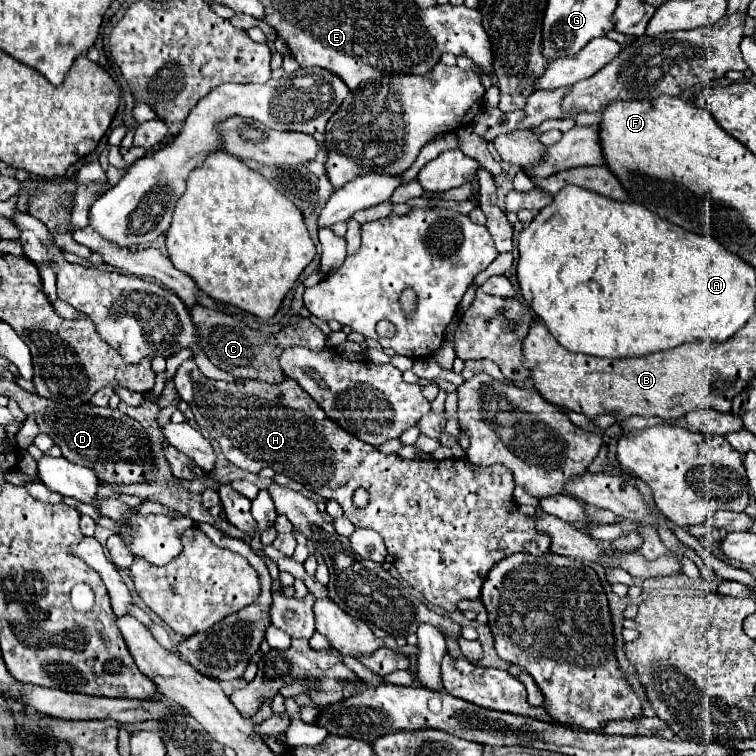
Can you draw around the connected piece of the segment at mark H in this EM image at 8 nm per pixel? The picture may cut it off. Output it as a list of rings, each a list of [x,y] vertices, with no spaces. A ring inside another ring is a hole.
[[[185,360],[177,374],[175,374],[175,388],[177,388],[177,394],[183,402],[187,402],[195,414],[195,422],[199,424],[201,430],[207,430],[211,434],[211,438],[215,438],[219,444],[221,444],[221,450],[225,454],[225,458],[229,462],[233,462],[235,466],[239,466],[241,470],[245,472],[259,472],[263,468],[273,468],[275,472],[281,472],[285,476],[289,476],[291,480],[297,480],[299,484],[303,484],[307,490],[319,494],[321,498],[327,498],[327,500],[337,500],[343,508],[343,516],[355,526],[355,528],[369,528],[369,530],[375,530],[377,534],[383,536],[385,540],[385,546],[389,550],[389,554],[395,554],[399,556],[395,560],[395,568],[399,570],[401,578],[405,578],[413,588],[417,588],[419,592],[423,592],[423,596],[427,598],[427,602],[431,602],[433,606],[439,606],[447,612],[453,612],[457,608],[457,602],[463,600],[463,598],[469,598],[469,600],[475,600],[479,598],[481,594],[481,584],[483,584],[483,576],[487,576],[487,572],[503,558],[511,556],[511,554],[517,554],[517,552],[525,552],[525,554],[533,554],[533,556],[541,556],[549,550],[549,538],[545,534],[539,534],[535,530],[535,520],[521,514],[521,512],[511,512],[509,506],[513,504],[513,488],[515,488],[515,482],[513,482],[513,474],[505,468],[505,466],[485,466],[485,468],[477,468],[475,472],[471,470],[469,462],[465,460],[455,460],[455,458],[449,458],[449,460],[443,460],[443,462],[437,462],[437,460],[405,460],[405,458],[399,458],[395,454],[383,454],[379,450],[375,450],[373,446],[361,442],[359,438],[355,438],[353,434],[349,434],[347,430],[343,430],[341,426],[337,426],[337,422],[333,422],[331,418],[327,418],[325,412],[321,412],[321,408],[317,408],[317,402],[313,398],[309,398],[309,394],[305,394],[305,390],[291,378],[283,378],[281,384],[267,384],[267,382],[261,382],[261,380],[235,380],[235,382],[213,382],[205,376],[201,376],[201,370],[193,364],[193,360]],[[363,486],[367,492],[369,492],[369,504],[365,508],[357,508],[353,504],[353,492]]]

